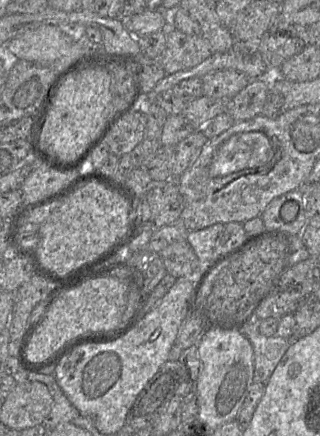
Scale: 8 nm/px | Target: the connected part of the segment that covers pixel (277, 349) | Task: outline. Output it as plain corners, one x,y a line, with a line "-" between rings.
251,315
239,328
249,339
254,351
253,383
265,384
291,345
292,339
278,336
267,337
259,331
259,321

